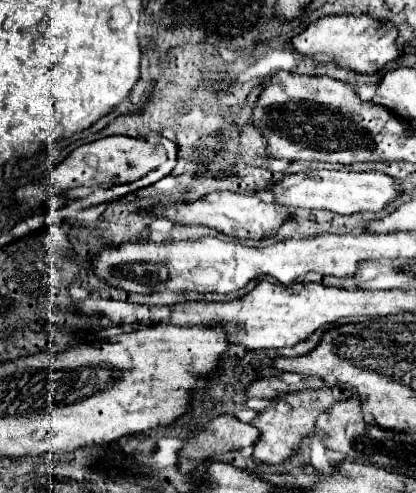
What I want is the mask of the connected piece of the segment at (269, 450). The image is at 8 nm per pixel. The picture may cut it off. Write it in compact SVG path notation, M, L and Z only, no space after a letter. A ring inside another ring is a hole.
M304 388L298 392L288 392L288 394L280 394L276 398L270 400L270 406L262 412L256 414L256 418L252 420L252 424L260 430L260 440L254 444L254 454L252 458L264 464L280 464L284 462L292 452L298 450L300 440L310 434L314 430L316 418L318 414L326 412L330 408L330 404L334 404L340 398L348 398L350 392L336 388L320 388L320 390L312 390L312 388Z

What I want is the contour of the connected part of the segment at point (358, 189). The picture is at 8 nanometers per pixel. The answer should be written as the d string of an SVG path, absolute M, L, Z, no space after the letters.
M312 170L288 174L282 182L286 194L274 194L274 198L286 206L288 210L310 208L310 210L332 210L338 214L354 214L354 212L378 212L388 202L392 202L400 194L400 186L396 180L382 172L336 172L336 170Z

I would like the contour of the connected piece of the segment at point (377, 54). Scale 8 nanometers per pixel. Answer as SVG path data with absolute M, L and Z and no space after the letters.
M322 16L316 22L308 24L308 28L296 34L290 44L302 56L316 56L326 54L338 68L360 72L360 74L374 74L388 62L400 56L400 50L394 46L396 28L392 24L382 24L372 20L370 16Z

